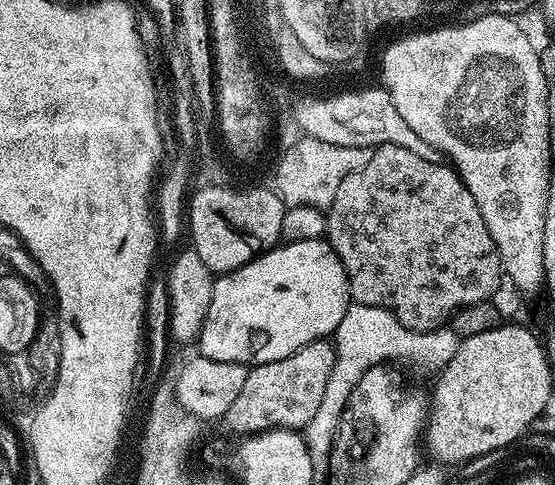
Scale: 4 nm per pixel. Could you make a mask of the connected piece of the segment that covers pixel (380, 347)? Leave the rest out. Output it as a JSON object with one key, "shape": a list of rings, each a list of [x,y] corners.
{"shape":[[[354,302],[344,312],[344,320],[334,329],[332,341],[335,348],[332,376],[328,376],[328,388],[324,388],[324,397],[316,416],[304,427],[306,447],[315,467],[322,468],[329,463],[330,450],[334,446],[334,436],[338,432],[338,423],[346,411],[346,401],[352,388],[374,366],[394,364],[397,358],[411,358],[414,362],[438,362],[444,364],[452,360],[458,351],[459,337],[449,328],[437,330],[409,330],[384,308],[372,308]]]}

